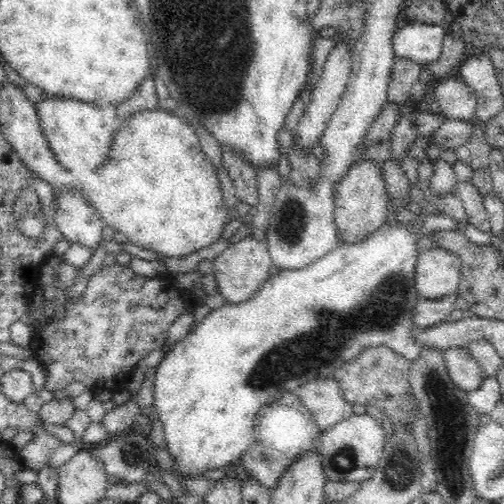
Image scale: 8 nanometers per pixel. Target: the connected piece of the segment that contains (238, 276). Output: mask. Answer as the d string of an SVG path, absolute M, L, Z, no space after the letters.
M251 234L246 237L236 237L231 244L214 259L214 276L218 283L218 293L228 301L228 305L236 305L249 300L270 278L271 258L262 240Z

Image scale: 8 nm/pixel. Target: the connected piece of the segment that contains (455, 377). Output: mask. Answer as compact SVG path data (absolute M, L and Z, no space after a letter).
M466 347L444 351L445 367L451 381L464 392L478 390L485 379L482 367Z

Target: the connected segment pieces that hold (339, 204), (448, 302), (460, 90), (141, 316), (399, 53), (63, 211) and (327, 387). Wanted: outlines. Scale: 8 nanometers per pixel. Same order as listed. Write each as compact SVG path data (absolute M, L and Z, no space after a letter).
M358 158L354 164L350 164L350 168L346 170L344 176L340 176L340 180L334 184L334 222L338 231L339 240L342 243L356 243L378 230L384 223L390 213L388 204L392 202L386 188L385 176L383 176L382 162L372 160L371 158Z
M458 294L446 296L440 300L427 300L420 297L416 304L416 323L418 330L438 326L438 323L450 322L452 312L456 310Z
M459 77L446 78L446 80L434 83L429 92L440 105L444 118L466 123L476 120L476 97Z
M125 260L112 265L102 267L93 276L86 291L84 299L75 305L70 305L66 310L66 320L57 322L54 318L49 322L50 326L44 333L34 337L31 349L34 357L46 371L45 387L48 390L60 390L66 392L66 388L72 382L82 382L87 389L117 391L118 385L126 383L134 369L144 358L152 352L160 350L164 345L166 334L170 326L178 320L178 314L182 310L182 298L174 292L170 292L172 286L162 286L162 280L146 279L137 276L129 268Z
M401 21L393 36L393 49L397 58L408 58L422 66L440 56L440 48L447 27L418 21Z
M70 189L55 194L57 209L55 221L65 238L73 244L81 244L92 254L101 247L105 222L82 198L80 189Z
M334 378L313 380L297 388L295 393L320 432L330 430L355 415L353 406L344 399L343 390Z

